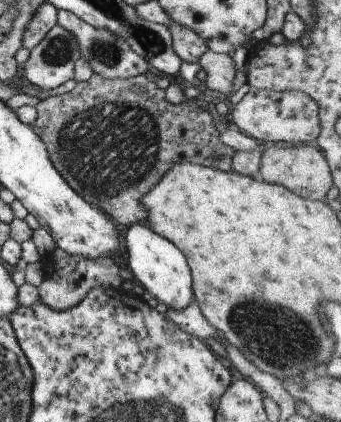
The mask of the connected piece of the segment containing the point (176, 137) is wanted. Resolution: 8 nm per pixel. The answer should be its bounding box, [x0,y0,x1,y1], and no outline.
[29,73,235,230]

